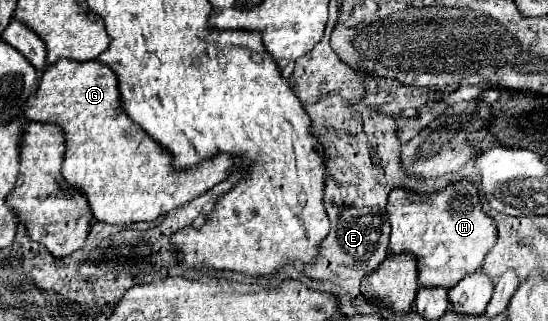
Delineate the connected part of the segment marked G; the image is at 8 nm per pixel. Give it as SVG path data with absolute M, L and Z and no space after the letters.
M59 59L51 67L47 65L39 83L39 89L35 97L27 101L25 115L29 121L45 121L59 125L65 133L67 151L65 151L65 163L63 163L63 177L69 185L83 189L83 193L89 199L91 213L97 221L113 223L113 225L125 225L135 221L155 221L161 215L167 215L175 207L183 207L195 197L203 195L211 187L225 181L231 173L231 169L237 165L235 157L227 155L215 155L207 161L201 161L199 165L191 169L175 169L171 161L171 153L167 153L157 141L147 137L143 127L135 125L127 113L121 111L121 93L119 93L119 81L111 67L99 63L99 61L73 61L73 59Z

